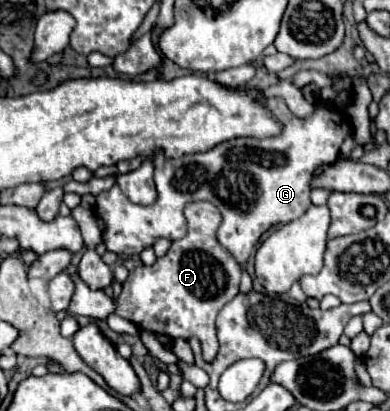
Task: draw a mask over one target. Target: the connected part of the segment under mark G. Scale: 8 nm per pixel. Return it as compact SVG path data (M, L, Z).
M267 98L261 102L267 106L271 116L283 126L279 136L261 138L261 140L257 140L257 138L233 138L233 140L217 144L215 148L211 148L207 152L183 156L179 160L169 160L163 156L163 152L157 152L153 156L153 164L157 170L157 192L159 192L159 196L151 206L139 206L139 204L129 202L117 184L111 190L101 192L97 196L95 208L97 208L97 214L107 222L107 230L103 234L107 250L111 250L119 256L131 256L131 254L141 254L147 246L153 246L155 240L159 240L159 238L167 238L171 242L183 238L187 234L187 220L183 216L183 206L187 202L193 202L193 200L207 200L207 202L215 204L223 214L223 222L219 226L219 236L217 236L219 244L239 264L245 264L263 232L267 232L275 224L289 224L295 218L299 218L311 206L309 182L311 182L313 170L317 166L331 164L339 158L339 146L351 134L351 124L347 120L347 114L343 114L341 110L337 110L333 106L327 106L327 102L323 102L321 98L317 98L313 114L307 118L293 116L283 98Z

